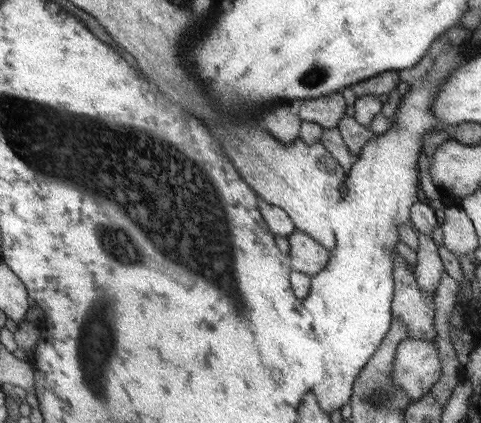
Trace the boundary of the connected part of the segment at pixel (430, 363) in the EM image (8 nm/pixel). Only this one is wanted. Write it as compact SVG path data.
M407 338L399 344L392 381L412 401L428 394L441 377L443 368L436 343Z

